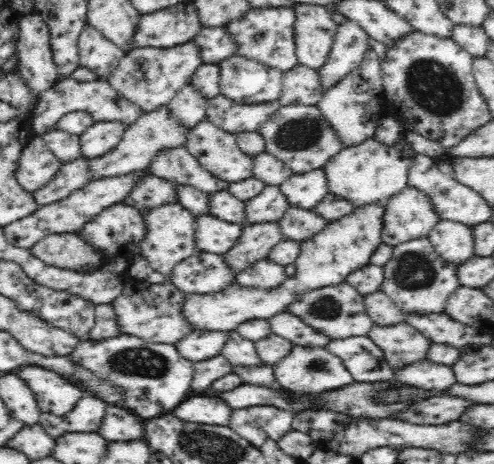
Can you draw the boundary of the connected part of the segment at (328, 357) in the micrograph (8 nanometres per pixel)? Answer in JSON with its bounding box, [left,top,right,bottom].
[274,345,355,395]

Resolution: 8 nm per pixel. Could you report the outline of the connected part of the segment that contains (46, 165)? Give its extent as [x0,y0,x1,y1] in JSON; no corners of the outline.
[15,136,61,193]

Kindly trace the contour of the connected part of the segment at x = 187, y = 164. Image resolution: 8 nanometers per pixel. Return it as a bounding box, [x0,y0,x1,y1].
[149,146,229,194]

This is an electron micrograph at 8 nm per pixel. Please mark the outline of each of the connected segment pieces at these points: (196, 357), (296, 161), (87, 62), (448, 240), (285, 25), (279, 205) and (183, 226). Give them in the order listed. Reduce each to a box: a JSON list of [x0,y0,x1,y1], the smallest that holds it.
[[174,330,229,362],[259,106,342,174],[77,25,126,80],[428,220,474,265],[224,6,299,72],[244,186,289,225],[128,203,197,276]]

